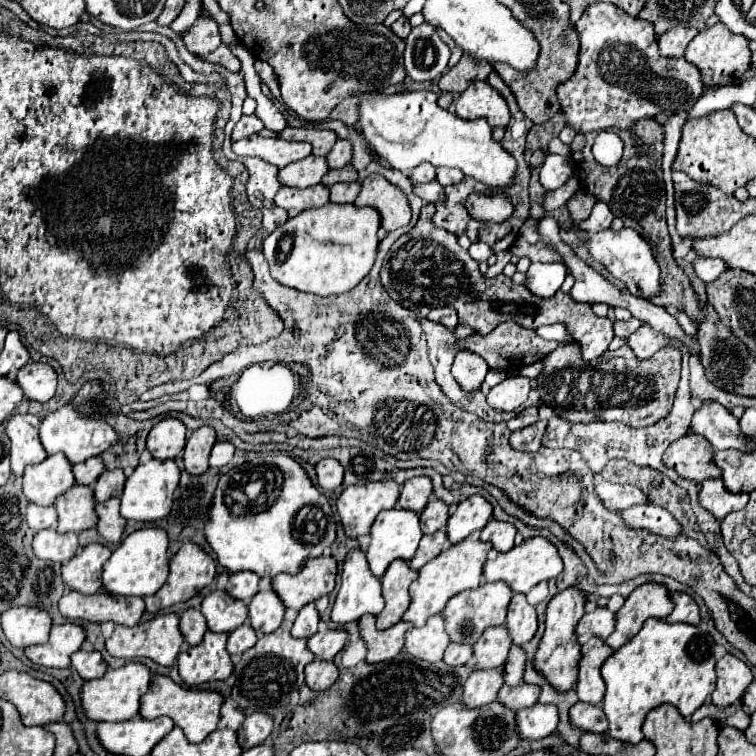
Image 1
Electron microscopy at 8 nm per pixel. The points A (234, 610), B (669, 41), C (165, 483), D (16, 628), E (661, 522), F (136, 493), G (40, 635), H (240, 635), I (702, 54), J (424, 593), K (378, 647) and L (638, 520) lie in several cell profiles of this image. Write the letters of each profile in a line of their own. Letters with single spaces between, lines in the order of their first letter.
A
B
C F
D G
E L
H
I
J
K

